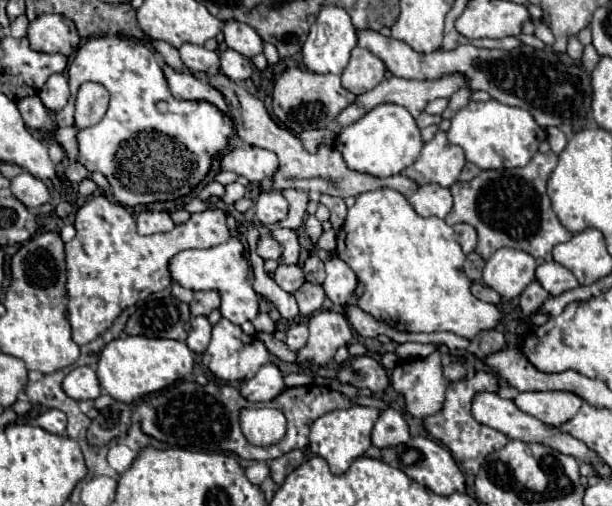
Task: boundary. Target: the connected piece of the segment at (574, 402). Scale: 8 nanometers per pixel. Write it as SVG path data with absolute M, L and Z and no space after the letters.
M545 391L545 393L519 393L515 405L549 425L563 425L575 417L583 399L567 391Z

